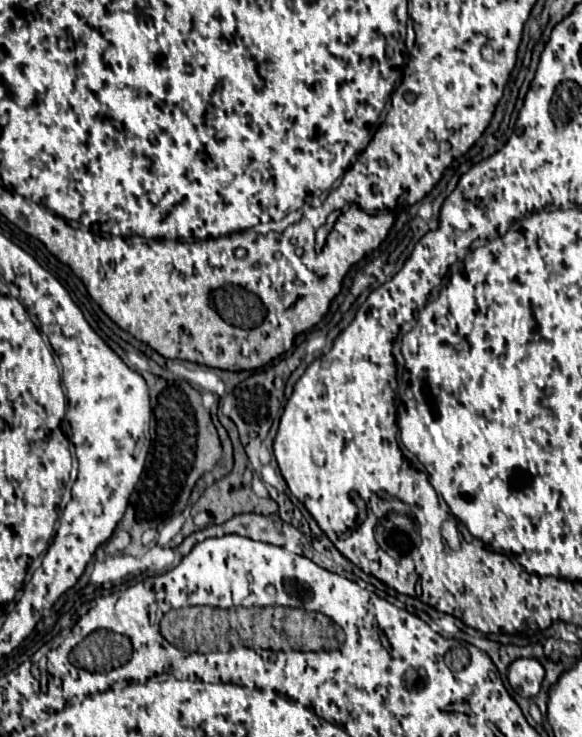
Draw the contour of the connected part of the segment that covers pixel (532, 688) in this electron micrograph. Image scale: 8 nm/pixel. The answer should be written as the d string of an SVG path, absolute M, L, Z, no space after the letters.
M516 658L508 666L508 682L516 694L532 698L538 694L544 678L544 668L536 658Z

